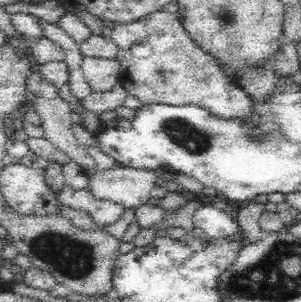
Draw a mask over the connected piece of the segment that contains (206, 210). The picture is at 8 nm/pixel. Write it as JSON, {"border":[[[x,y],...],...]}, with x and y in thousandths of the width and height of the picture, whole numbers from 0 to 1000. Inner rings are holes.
{"border":[[[668,679],[641,699],[635,742],[661,752],[691,785],[764,788],[801,778],[801,758],[767,712],[744,705],[708,679]]]}

